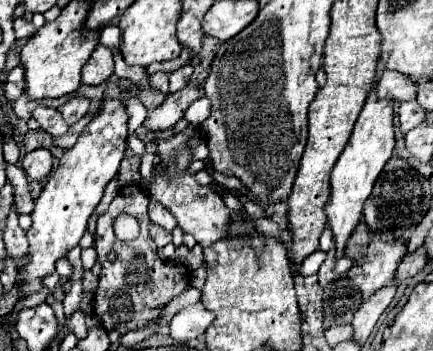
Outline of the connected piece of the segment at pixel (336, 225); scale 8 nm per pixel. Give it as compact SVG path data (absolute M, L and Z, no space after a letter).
M371 90L371 96L367 98L367 102L355 122L353 134L331 172L331 194L325 204L325 214L327 214L327 226L333 232L337 258L341 258L345 254L347 240L351 238L353 230L357 228L357 224L363 218L363 204L371 196L373 184L375 184L377 176L381 174L383 166L393 156L393 148L395 148L393 102L377 98L375 90Z

